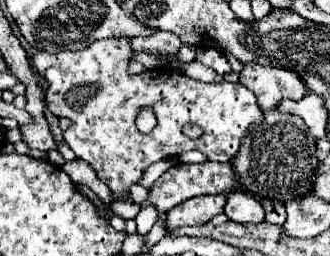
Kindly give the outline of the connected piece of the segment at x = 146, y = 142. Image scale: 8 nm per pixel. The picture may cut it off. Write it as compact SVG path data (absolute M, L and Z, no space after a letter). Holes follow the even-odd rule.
M102 39L92 43L90 47L82 51L62 51L58 55L52 53L34 53L30 57L32 67L38 75L42 75L48 83L46 89L46 107L50 113L58 117L68 117L72 121L70 129L64 131L64 139L68 147L74 151L74 155L82 161L86 161L98 175L100 181L104 181L118 197L116 201L126 201L124 195L128 191L128 185L138 183L142 177L142 169L164 159L164 157L178 157L184 151L196 149L204 153L210 161L230 161L238 149L242 137L248 133L248 129L256 123L262 123L262 111L256 105L254 95L240 83L200 83L194 81L182 73L176 71L144 71L134 77L118 77L118 39ZM142 105L154 107L158 125L148 135L140 133L136 129L136 113ZM186 123L200 125L204 129L204 135L200 139L190 139L182 133L182 127Z

